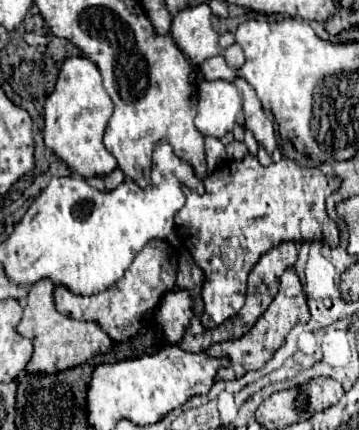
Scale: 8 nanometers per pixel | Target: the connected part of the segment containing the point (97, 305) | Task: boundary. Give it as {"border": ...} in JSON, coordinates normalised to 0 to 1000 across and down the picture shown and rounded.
{"border":[[[412,560],[401,579],[379,593],[368,616],[351,626],[345,644],[301,667],[290,681],[273,686],[206,686],[184,667],[156,667],[150,672],[150,709],[167,728],[184,737],[217,742],[217,747],[267,747],[290,774],[312,793],[357,793],[368,779],[379,779],[418,742],[440,695],[451,691],[457,677],[485,667],[496,616],[490,616],[490,588],[474,579],[474,602],[468,602],[468,560]]]}

